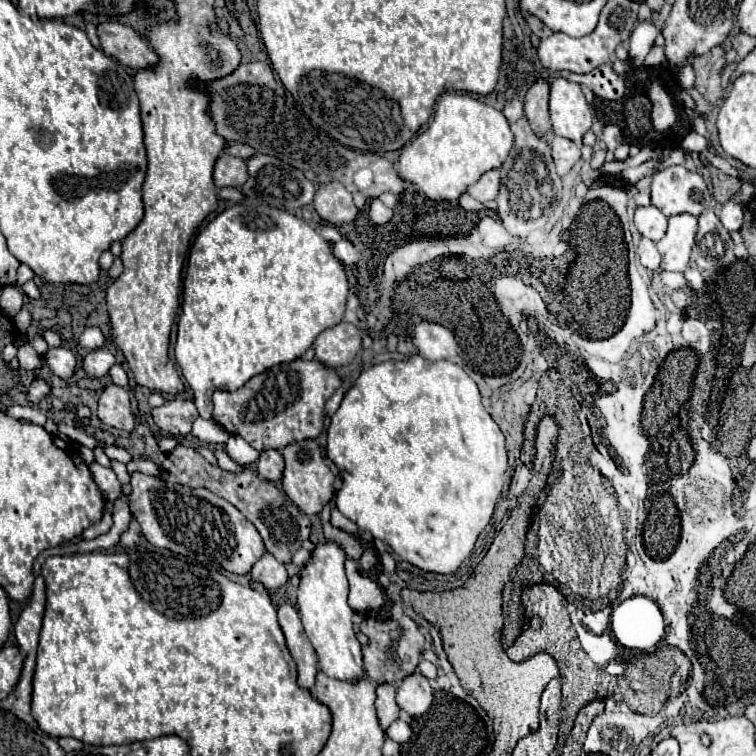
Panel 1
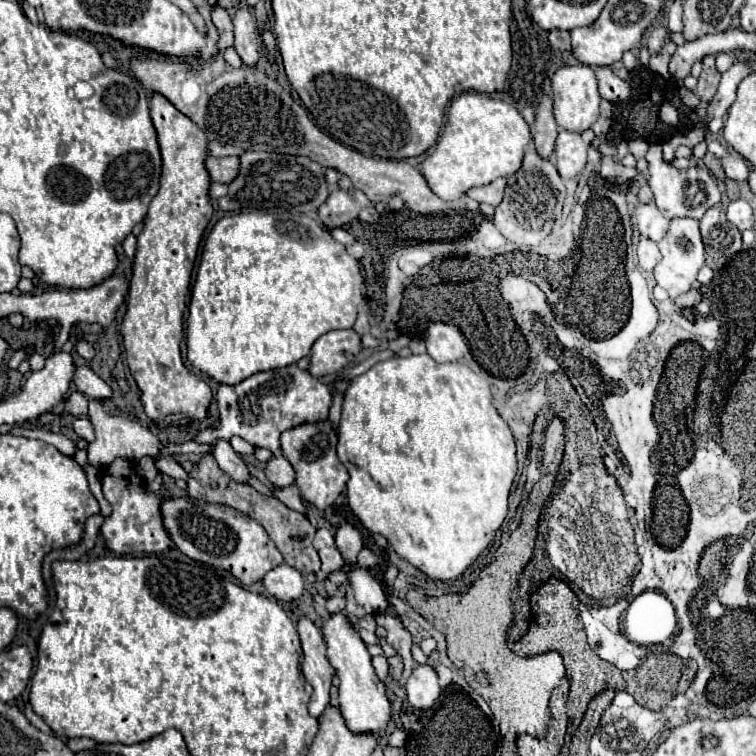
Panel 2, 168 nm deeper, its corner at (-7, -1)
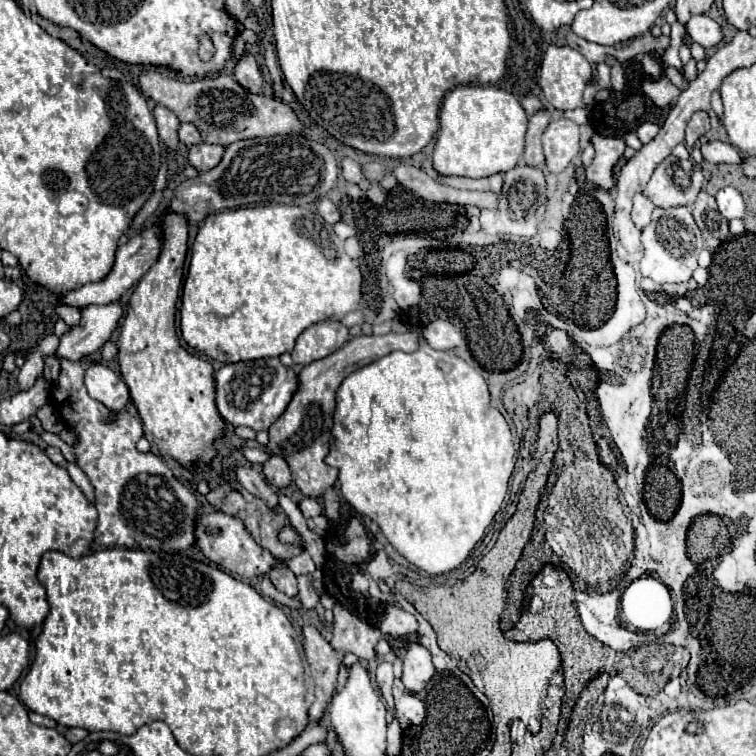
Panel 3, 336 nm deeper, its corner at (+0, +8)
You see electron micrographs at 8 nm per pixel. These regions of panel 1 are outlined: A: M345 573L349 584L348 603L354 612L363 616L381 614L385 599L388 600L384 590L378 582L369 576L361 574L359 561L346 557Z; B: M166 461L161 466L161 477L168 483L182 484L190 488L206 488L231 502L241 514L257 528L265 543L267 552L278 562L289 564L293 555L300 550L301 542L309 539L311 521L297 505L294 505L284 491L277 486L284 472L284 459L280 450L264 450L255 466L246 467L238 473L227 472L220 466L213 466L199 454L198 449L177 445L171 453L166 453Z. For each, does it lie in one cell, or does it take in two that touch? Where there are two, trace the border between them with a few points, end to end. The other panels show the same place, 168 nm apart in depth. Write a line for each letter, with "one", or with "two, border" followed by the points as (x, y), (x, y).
A: one
B: two, border (254, 467), (255, 472), (262, 479), (276, 484)

